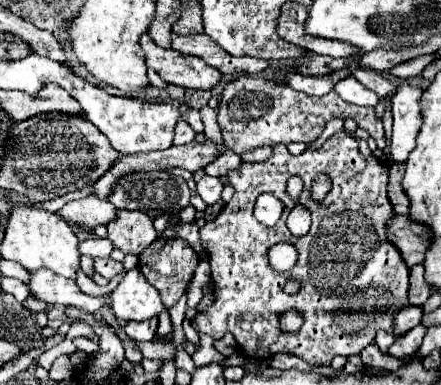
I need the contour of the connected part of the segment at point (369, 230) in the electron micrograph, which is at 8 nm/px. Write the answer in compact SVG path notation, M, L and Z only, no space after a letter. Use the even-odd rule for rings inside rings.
M346 131L334 133L320 149L310 149L298 157L290 155L288 149L282 145L272 149L274 153L270 159L262 163L242 161L238 169L228 171L228 185L234 187L234 197L230 199L230 203L224 205L224 209L214 221L206 223L200 229L202 245L204 251L208 251L208 263L212 267L214 303L206 311L196 313L192 323L198 333L206 333L212 339L222 339L226 333L232 333L240 353L256 361L264 361L278 353L290 353L302 357L312 367L330 365L336 355L350 357L360 353L364 347L368 347L374 341L376 331L392 329L394 315L404 305L408 305L408 267L400 257L400 253L396 251L396 247L386 239L386 221L394 215L386 195L388 169L374 155L362 155L358 151L356 139L352 139ZM320 173L330 175L332 191L326 195L322 203L314 203L310 199L310 185ZM292 175L298 175L304 181L304 189L298 201L294 201L286 193L286 181ZM262 193L272 193L284 203L284 213L274 227L264 227L252 215L254 197ZM298 203L312 213L312 229L304 237L290 235L286 227L286 217L292 211L292 207L296 207ZM276 243L290 243L298 251L296 265L286 273L274 271L268 263L268 249ZM290 277L302 281L300 293L292 297L284 293L284 285ZM290 307L300 311L304 317L304 325L300 327L298 333L284 333L278 323L284 309Z

